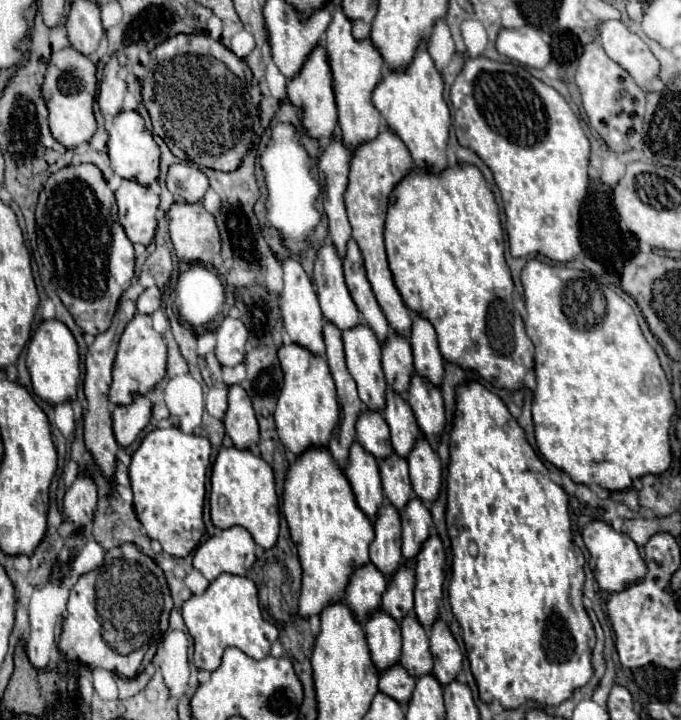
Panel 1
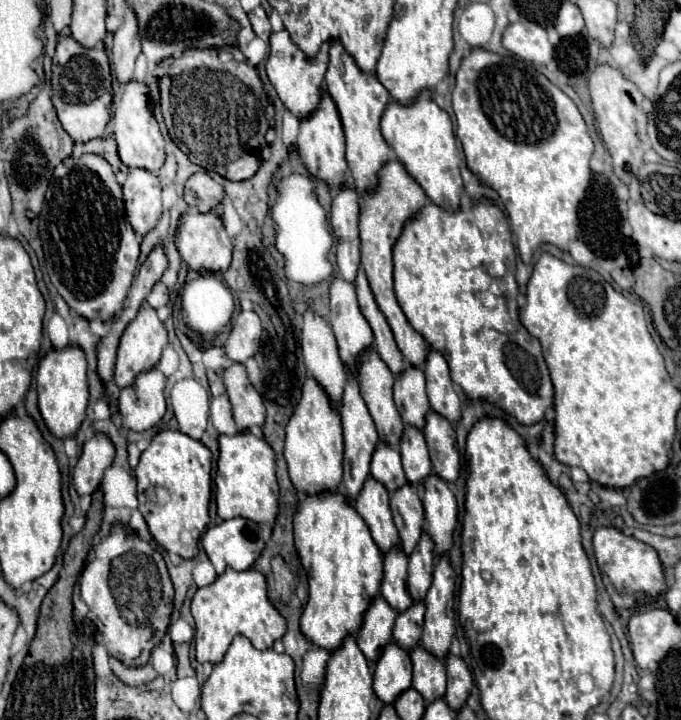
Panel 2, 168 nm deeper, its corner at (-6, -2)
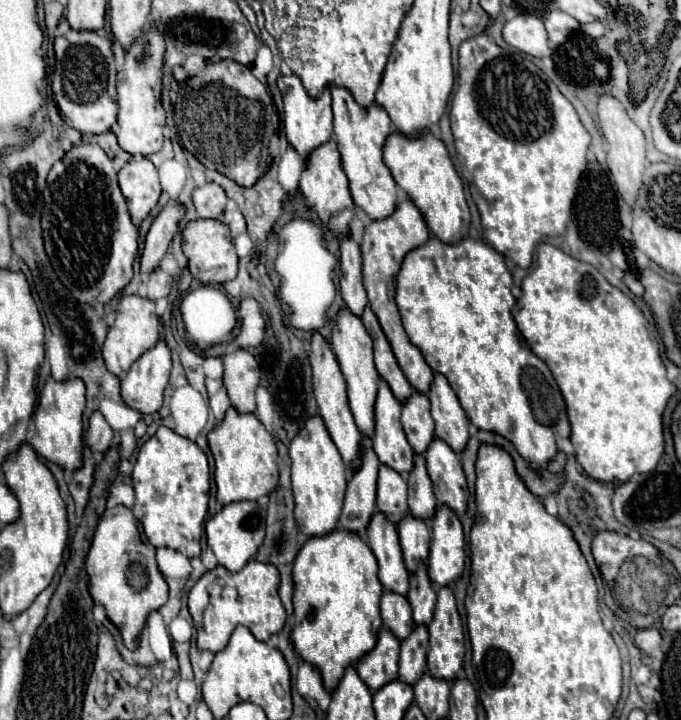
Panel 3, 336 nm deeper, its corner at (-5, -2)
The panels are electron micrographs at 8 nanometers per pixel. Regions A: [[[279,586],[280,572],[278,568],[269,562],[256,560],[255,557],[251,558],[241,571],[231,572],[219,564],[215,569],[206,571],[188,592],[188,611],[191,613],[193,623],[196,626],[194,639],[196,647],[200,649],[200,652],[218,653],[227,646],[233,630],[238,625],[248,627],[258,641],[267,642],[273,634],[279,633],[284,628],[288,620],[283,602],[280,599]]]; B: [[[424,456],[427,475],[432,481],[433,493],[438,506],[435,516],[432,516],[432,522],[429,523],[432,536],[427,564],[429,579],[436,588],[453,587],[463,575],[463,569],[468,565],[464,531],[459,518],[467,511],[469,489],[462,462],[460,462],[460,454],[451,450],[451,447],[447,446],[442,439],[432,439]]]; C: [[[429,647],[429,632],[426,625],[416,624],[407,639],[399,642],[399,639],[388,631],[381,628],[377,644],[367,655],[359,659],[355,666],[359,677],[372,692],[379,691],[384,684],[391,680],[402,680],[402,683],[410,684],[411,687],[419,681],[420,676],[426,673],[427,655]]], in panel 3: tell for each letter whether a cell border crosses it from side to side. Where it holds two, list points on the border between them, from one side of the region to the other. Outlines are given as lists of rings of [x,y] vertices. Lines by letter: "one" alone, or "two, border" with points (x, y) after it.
A: one
B: two, border (438, 506), (448, 506), (458, 518)
C: two, border (400, 642), (397, 664), (398, 679)

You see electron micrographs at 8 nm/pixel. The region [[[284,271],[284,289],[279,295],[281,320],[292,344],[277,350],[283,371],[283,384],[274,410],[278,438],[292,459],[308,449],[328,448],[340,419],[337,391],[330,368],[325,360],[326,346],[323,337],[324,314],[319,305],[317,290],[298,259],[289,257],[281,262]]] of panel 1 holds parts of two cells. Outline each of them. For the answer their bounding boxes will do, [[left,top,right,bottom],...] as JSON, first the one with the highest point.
[[279,257,326,358],[274,343,340,459]]

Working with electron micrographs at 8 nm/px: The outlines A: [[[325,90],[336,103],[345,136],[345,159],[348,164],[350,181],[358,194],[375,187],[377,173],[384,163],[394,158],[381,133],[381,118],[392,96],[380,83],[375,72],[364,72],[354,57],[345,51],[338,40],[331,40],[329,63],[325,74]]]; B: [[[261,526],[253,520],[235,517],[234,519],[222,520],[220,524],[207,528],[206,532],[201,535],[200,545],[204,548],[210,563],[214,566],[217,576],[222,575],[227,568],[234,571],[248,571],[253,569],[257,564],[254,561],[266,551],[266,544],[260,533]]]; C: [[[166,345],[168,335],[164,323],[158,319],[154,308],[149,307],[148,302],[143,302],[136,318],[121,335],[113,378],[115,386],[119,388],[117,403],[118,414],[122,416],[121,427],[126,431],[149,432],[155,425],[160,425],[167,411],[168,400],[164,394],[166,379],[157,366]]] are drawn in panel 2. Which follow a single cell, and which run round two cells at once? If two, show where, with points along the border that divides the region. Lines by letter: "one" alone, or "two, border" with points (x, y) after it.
A: one
B: one
C: two, border (157, 366), (141, 371), (129, 386), (119, 390)

